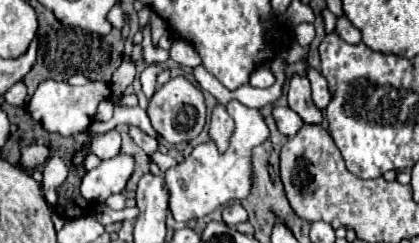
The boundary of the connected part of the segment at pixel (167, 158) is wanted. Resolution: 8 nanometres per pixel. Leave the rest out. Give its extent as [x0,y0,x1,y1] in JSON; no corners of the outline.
[149,151,178,172]

